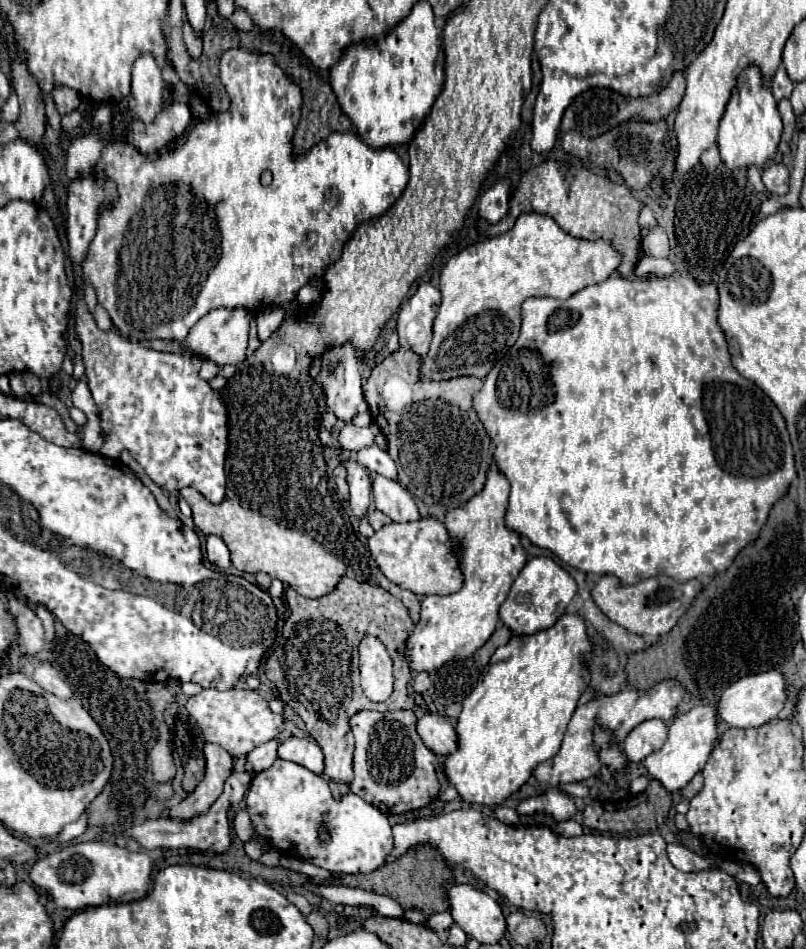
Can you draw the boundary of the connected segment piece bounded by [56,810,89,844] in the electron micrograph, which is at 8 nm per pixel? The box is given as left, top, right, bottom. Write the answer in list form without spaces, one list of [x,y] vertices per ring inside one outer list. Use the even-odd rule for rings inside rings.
[[[85,810],[77,822],[67,824],[67,826],[63,828],[63,832],[57,836],[56,841],[60,844],[64,844],[71,842],[71,840],[77,838],[77,836],[81,836],[81,834],[85,832],[85,828],[87,828],[87,816],[89,816],[89,812]]]

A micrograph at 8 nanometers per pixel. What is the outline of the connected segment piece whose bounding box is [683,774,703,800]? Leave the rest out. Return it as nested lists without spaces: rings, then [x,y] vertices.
[[[697,774],[687,786],[685,786],[685,790],[683,790],[683,796],[685,796],[685,800],[691,800],[699,790],[701,790],[701,786],[703,786],[703,776],[701,774]]]

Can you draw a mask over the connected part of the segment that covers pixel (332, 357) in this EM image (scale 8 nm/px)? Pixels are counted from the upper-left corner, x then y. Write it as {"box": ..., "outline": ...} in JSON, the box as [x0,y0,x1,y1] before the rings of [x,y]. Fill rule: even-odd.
{"box":[309,344,369,422],"outline":[[[345,344],[341,348],[331,348],[327,354],[317,358],[309,370],[311,378],[323,384],[323,390],[327,394],[327,406],[329,410],[343,422],[351,422],[357,414],[369,412],[369,404],[363,396],[361,388],[361,372],[359,372],[359,358],[355,356],[355,348],[351,344]]]}

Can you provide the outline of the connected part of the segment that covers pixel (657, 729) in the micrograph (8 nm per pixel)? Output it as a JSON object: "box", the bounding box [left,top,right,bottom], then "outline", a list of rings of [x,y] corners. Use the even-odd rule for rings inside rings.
{"box":[623,718,667,762],"outline":[[[651,718],[641,722],[637,728],[629,732],[623,742],[623,752],[629,762],[643,762],[651,752],[659,750],[667,740],[667,726],[663,720]]]}

